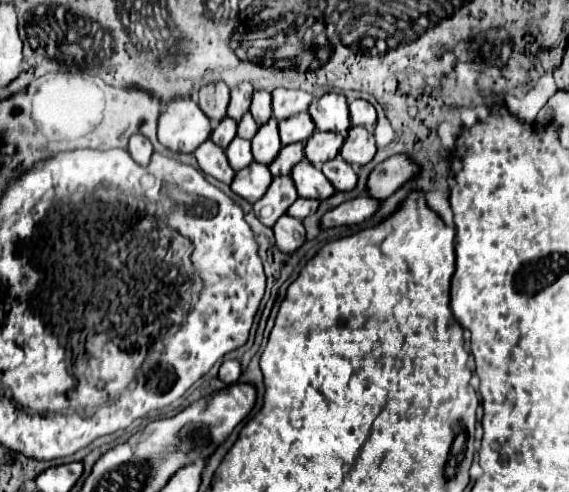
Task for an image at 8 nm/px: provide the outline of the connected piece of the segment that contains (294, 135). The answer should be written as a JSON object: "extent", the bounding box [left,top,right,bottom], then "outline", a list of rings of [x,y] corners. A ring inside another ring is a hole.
{"extent":[280,112,314,146],"outline":[[[308,112],[294,114],[280,122],[280,140],[284,146],[292,142],[306,142],[306,138],[312,136],[312,132],[314,132],[314,122],[308,116]]]}

